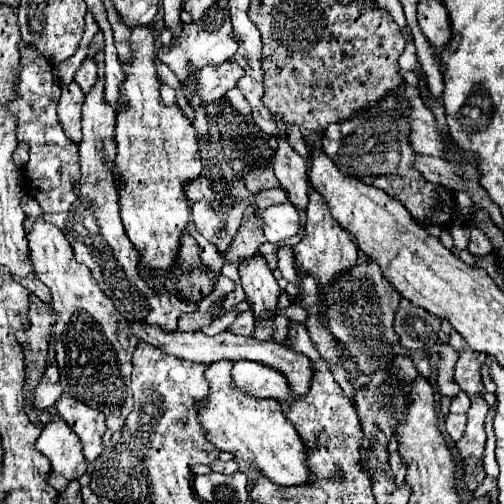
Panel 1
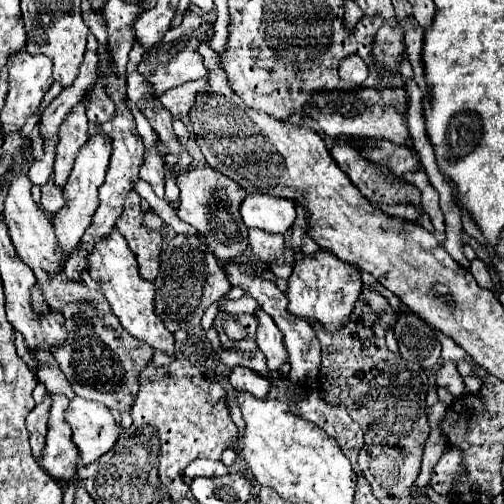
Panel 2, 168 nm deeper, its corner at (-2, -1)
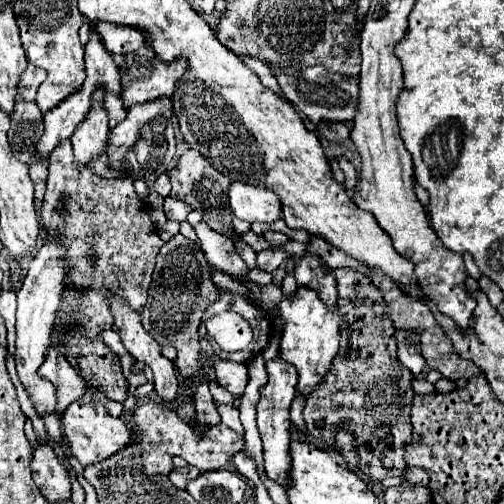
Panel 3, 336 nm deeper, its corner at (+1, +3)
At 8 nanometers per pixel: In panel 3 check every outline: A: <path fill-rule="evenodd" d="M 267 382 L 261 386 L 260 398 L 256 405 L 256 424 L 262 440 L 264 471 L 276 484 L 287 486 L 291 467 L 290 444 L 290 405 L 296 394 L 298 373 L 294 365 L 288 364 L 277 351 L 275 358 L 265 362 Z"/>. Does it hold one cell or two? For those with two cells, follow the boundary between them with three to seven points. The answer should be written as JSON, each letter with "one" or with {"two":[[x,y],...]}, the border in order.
{"A":"one"}

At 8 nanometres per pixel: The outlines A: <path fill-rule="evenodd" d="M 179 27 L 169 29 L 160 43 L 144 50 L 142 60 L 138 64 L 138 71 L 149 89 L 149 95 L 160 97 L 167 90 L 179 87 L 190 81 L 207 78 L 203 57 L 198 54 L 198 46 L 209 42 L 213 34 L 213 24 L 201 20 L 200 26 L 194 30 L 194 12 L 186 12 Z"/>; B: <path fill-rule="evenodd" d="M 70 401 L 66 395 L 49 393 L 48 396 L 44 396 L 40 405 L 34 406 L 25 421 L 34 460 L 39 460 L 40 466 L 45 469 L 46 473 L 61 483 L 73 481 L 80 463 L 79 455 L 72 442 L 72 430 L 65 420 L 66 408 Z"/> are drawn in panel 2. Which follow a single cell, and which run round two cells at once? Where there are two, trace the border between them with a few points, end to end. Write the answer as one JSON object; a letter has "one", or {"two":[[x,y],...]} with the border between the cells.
{"A":"one","B":{"two":[[48,396],[47,400],[50,405],[47,413],[41,460]]}}

